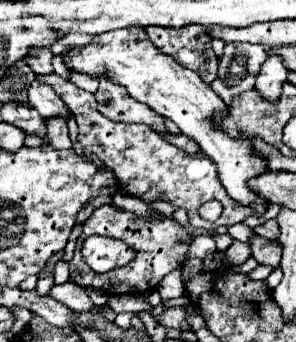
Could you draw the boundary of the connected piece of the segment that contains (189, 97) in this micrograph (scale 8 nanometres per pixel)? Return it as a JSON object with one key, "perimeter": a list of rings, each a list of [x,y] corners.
{"perimeter":[[[126,27],[96,35],[90,45],[72,47],[66,53],[62,53],[62,61],[70,71],[84,73],[90,77],[108,77],[112,83],[126,87],[128,95],[136,101],[148,105],[158,115],[174,121],[180,127],[180,131],[192,137],[200,145],[202,153],[206,153],[218,165],[220,181],[232,199],[236,199],[242,205],[264,201],[250,191],[248,181],[264,173],[268,169],[268,163],[262,157],[254,155],[252,143],[244,139],[232,139],[216,129],[212,115],[224,111],[226,103],[212,91],[210,85],[206,85],[200,79],[200,75],[182,67],[172,57],[160,53],[148,41],[144,29]]]}

